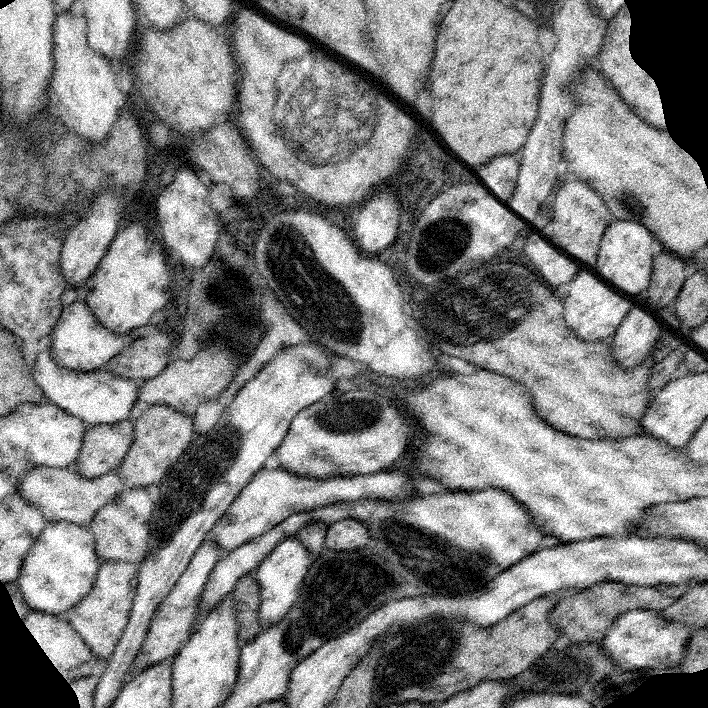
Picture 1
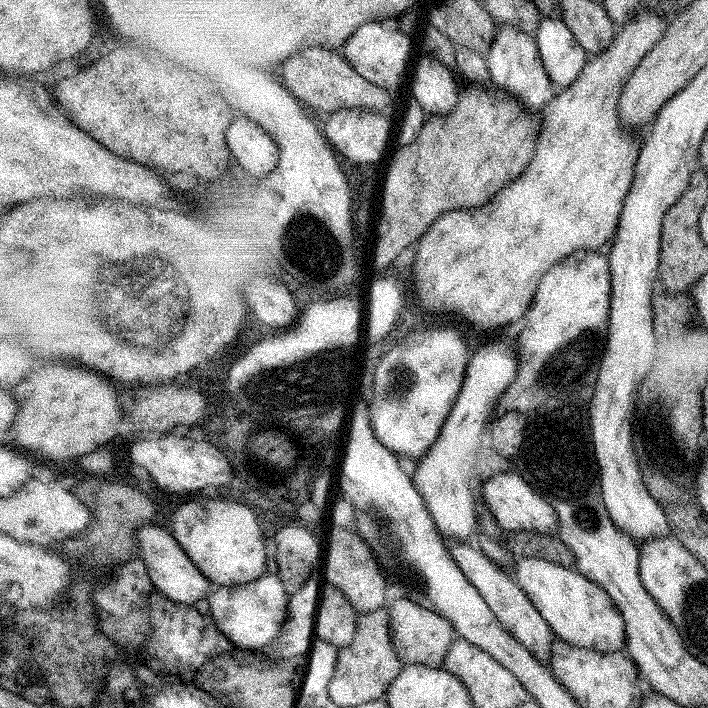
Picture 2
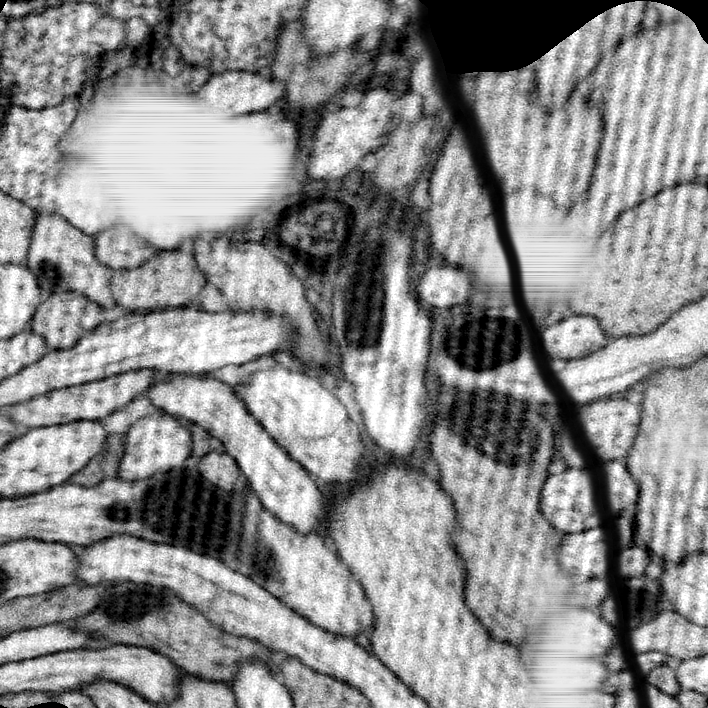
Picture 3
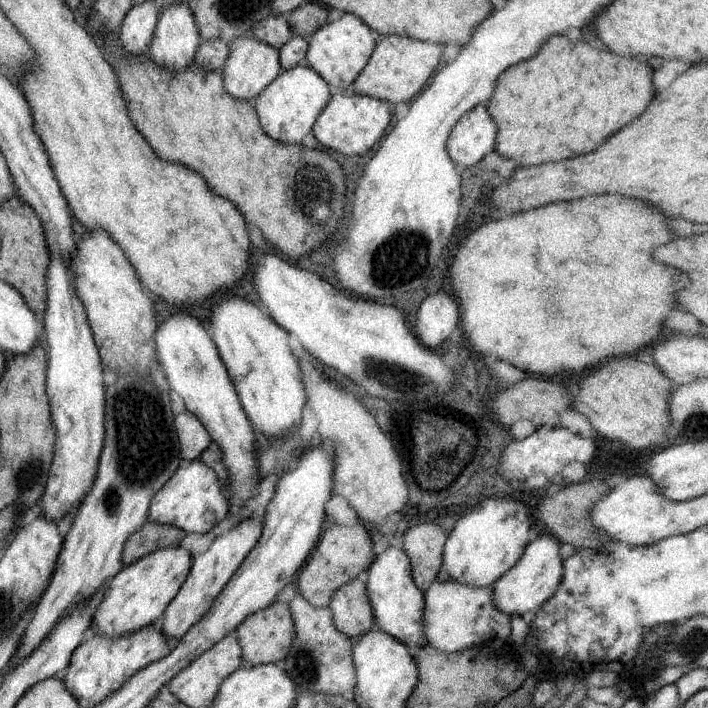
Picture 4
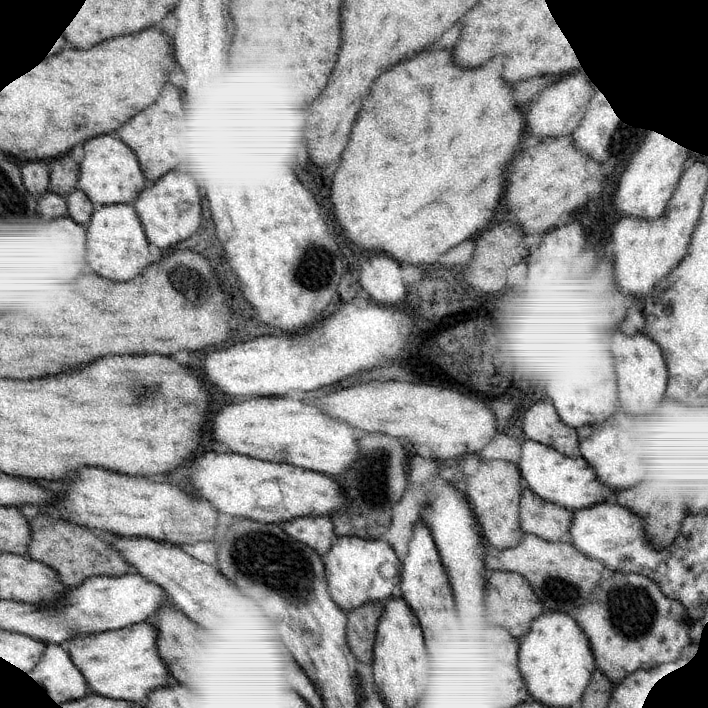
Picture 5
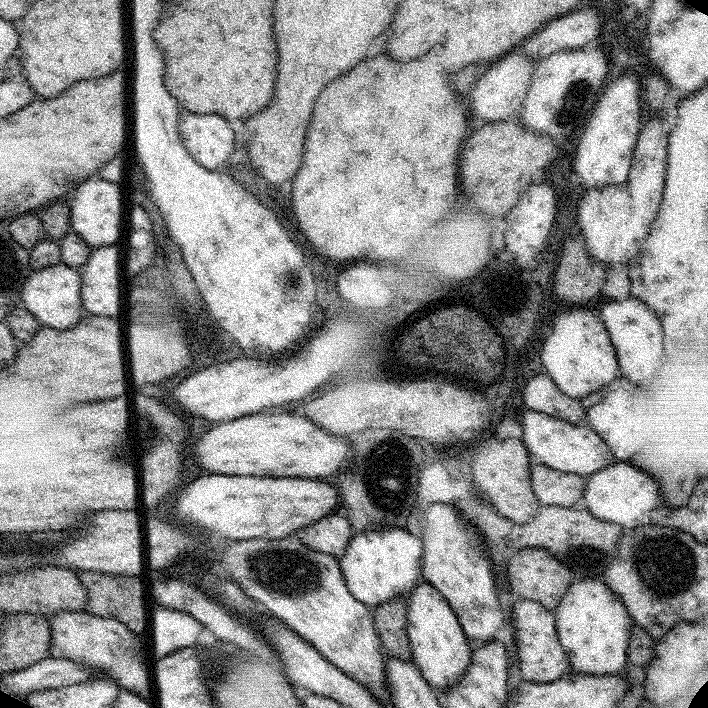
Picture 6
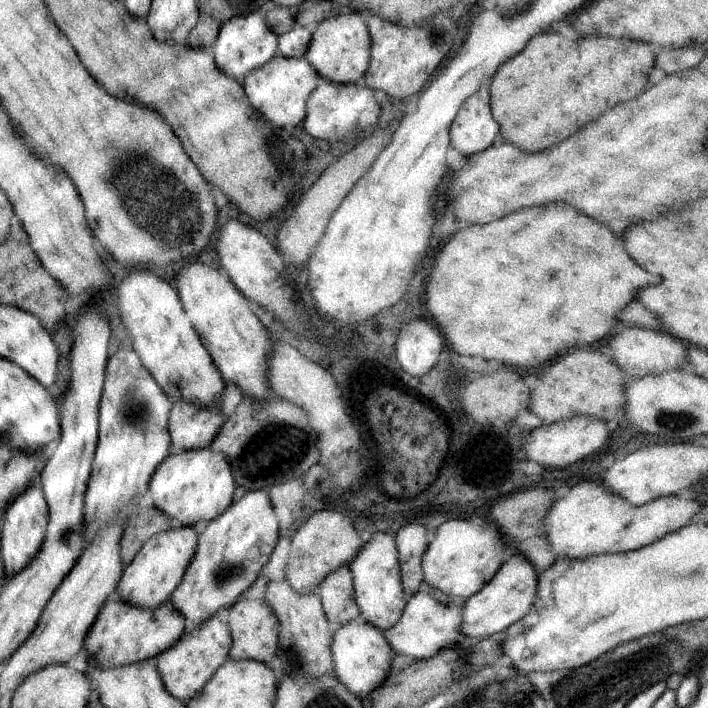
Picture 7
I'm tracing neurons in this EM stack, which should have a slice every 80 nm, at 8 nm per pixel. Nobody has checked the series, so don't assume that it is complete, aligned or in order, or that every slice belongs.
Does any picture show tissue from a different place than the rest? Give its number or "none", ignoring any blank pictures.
none

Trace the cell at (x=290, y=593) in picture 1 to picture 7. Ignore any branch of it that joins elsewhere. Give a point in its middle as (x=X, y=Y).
(x=198, y=485)

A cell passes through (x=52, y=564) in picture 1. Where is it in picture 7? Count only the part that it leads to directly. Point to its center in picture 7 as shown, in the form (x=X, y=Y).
(x=238, y=701)

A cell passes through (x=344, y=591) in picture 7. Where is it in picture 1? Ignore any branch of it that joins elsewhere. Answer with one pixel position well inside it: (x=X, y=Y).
(x=103, y=448)

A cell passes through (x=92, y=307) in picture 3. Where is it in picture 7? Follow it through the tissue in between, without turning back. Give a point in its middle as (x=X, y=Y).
(x=254, y=626)

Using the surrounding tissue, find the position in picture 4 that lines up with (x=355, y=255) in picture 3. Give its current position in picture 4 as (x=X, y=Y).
(x=438, y=401)

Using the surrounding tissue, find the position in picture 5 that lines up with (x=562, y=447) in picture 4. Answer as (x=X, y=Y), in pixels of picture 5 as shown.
(x=558, y=253)

